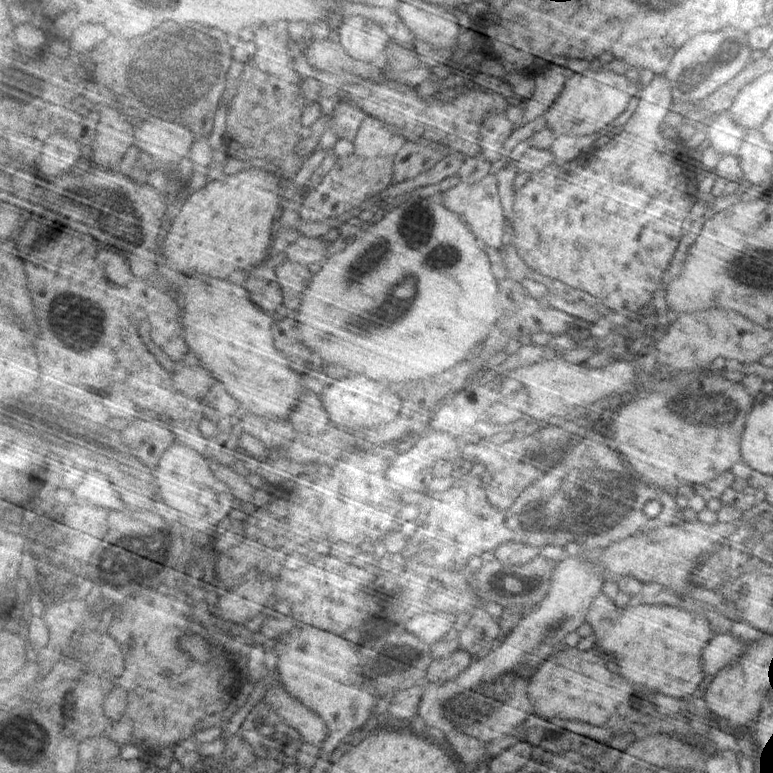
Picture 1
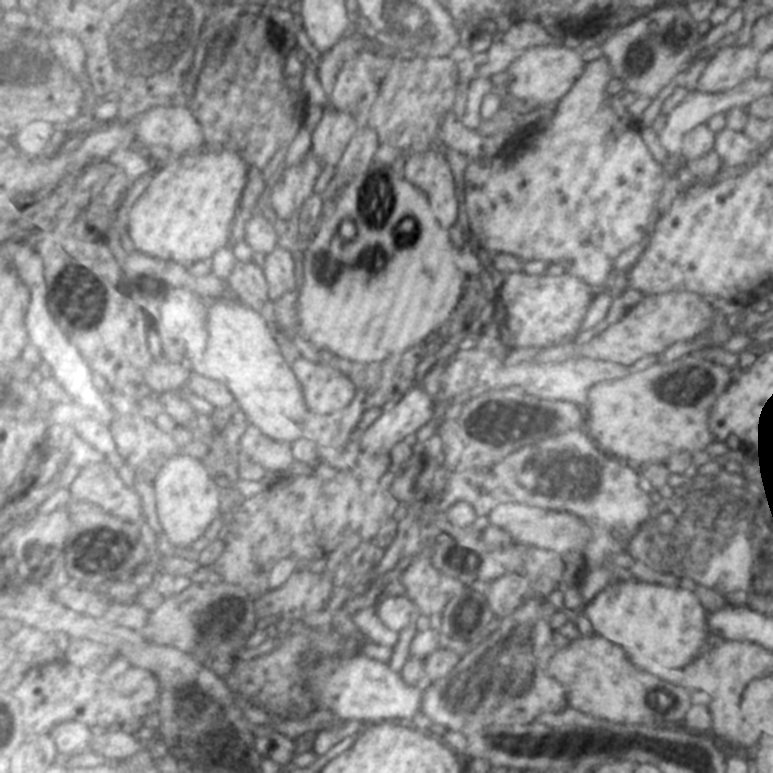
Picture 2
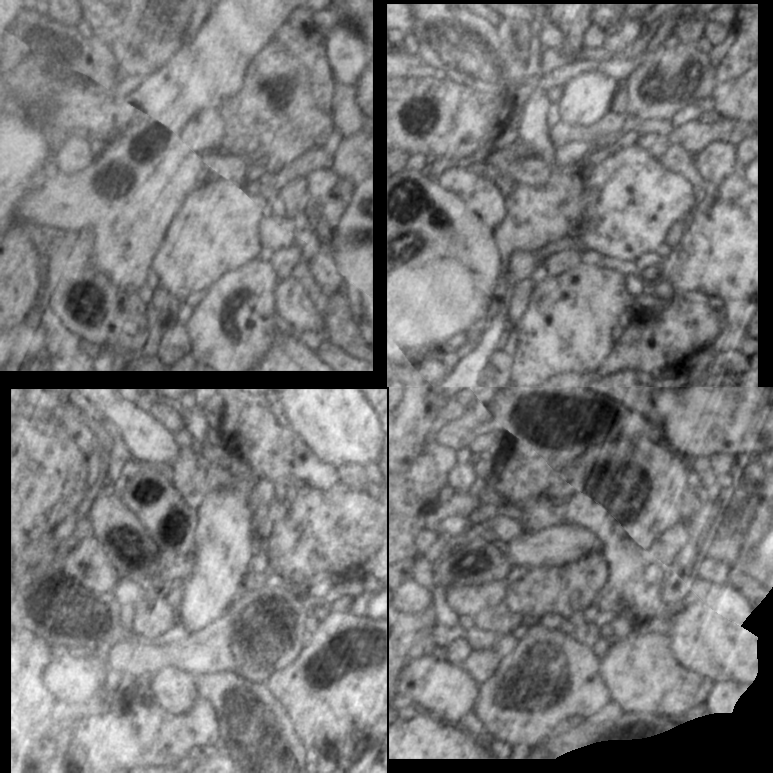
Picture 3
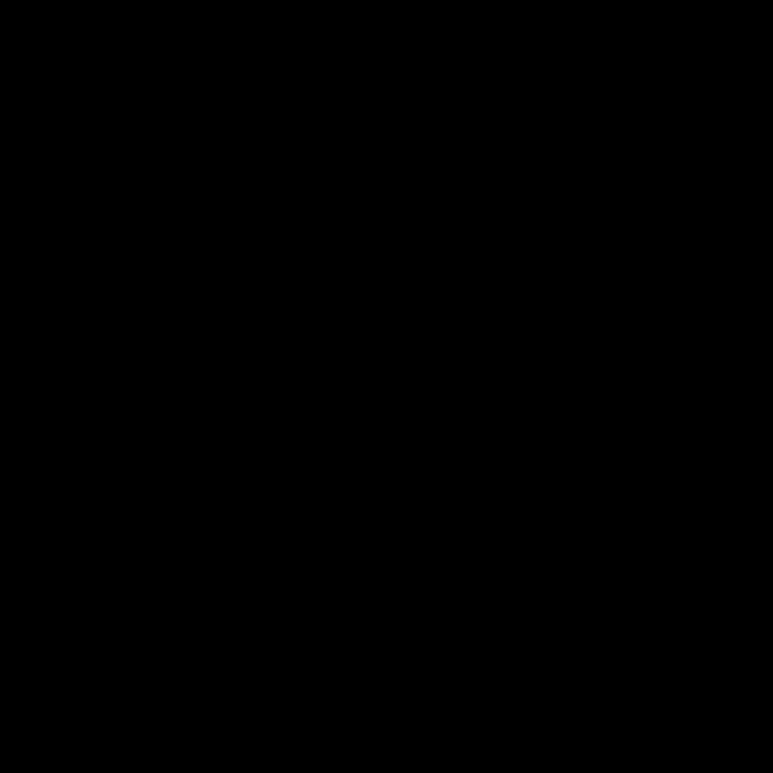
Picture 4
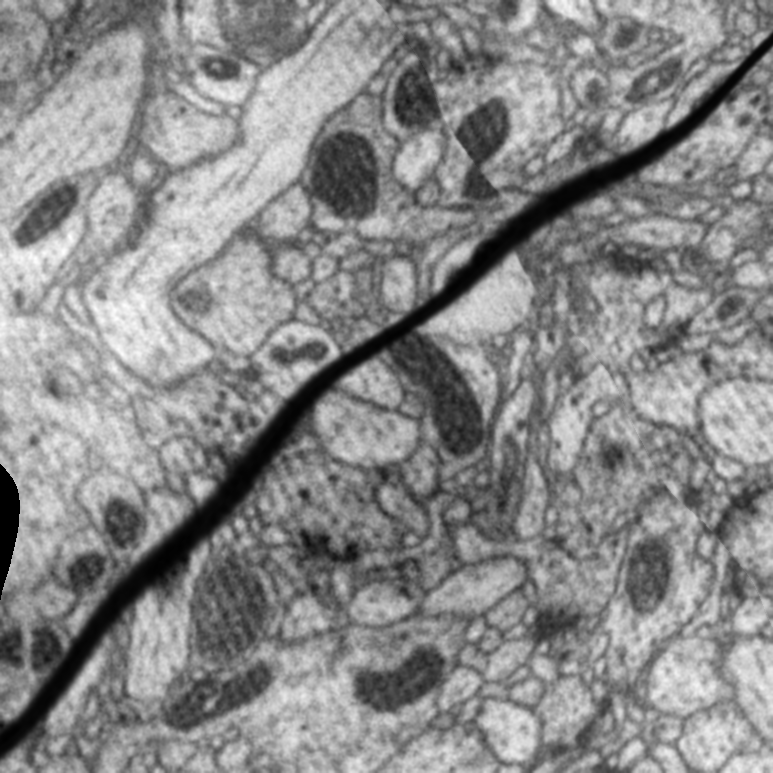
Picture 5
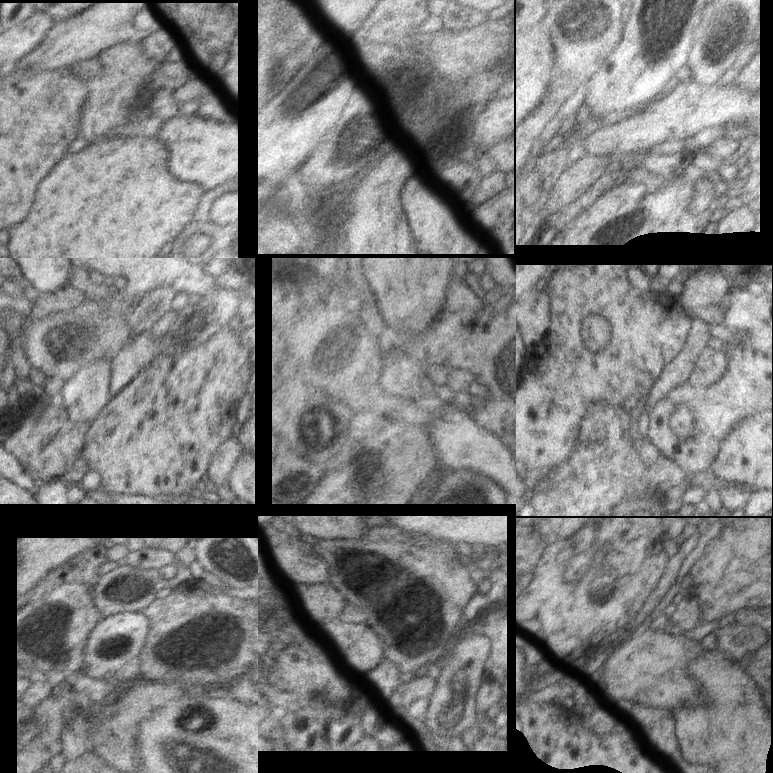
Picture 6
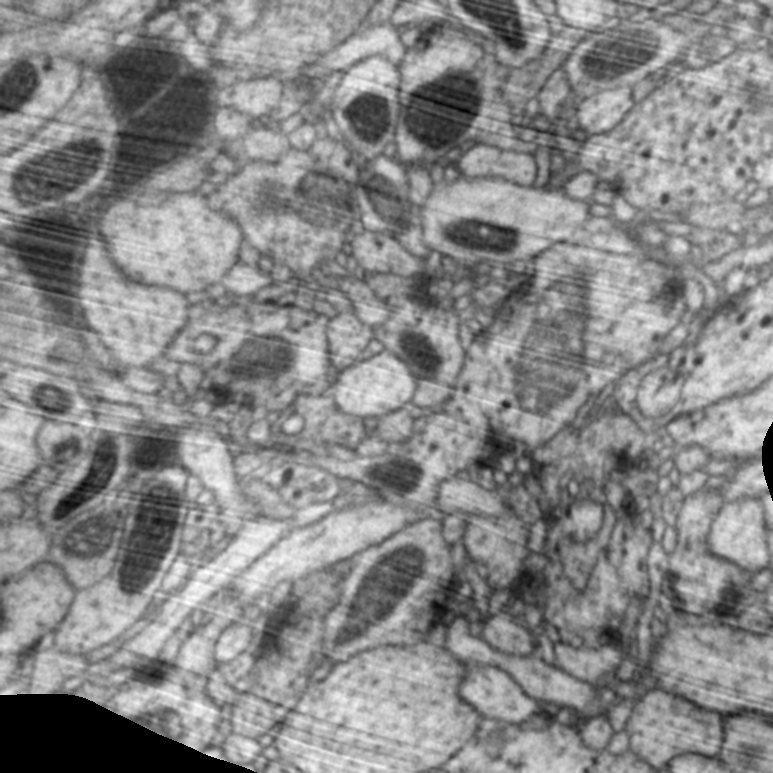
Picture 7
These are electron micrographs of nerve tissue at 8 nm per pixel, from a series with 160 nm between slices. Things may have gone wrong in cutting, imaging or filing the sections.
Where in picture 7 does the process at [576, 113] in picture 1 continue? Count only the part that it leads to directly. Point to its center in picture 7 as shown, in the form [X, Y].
[600, 113]

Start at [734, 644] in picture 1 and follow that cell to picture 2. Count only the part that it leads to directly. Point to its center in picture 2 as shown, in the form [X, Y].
[734, 624]

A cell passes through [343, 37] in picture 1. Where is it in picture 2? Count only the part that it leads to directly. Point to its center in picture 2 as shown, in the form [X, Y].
[326, 19]

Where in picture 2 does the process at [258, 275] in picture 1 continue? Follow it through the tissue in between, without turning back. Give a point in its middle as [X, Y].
[250, 284]

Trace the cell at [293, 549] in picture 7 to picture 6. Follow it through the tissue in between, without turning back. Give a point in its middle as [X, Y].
[119, 20]

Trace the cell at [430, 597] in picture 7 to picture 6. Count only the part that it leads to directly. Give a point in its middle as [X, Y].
[118, 93]

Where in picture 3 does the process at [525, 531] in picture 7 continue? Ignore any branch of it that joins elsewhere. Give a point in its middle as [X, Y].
[472, 600]

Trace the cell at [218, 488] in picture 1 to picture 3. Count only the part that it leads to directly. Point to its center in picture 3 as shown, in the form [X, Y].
[224, 540]

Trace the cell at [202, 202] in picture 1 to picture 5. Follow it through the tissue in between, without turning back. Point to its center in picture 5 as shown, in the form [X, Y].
[231, 305]

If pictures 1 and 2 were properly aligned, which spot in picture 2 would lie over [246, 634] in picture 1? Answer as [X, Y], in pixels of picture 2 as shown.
[230, 630]

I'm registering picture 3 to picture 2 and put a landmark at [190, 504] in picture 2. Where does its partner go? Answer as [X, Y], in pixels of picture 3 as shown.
[227, 510]

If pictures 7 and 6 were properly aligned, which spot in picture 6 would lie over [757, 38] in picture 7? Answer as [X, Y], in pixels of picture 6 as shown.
[241, 301]

